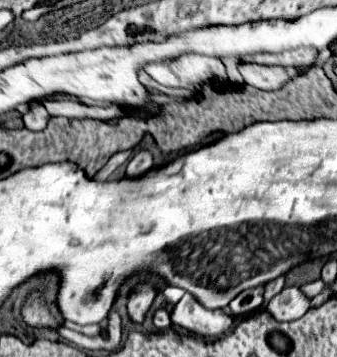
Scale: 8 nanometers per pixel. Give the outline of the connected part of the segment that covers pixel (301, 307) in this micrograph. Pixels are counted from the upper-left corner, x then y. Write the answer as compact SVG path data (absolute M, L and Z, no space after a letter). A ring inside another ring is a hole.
M285 287L267 305L267 311L277 321L295 321L303 317L309 309L311 309L311 301L301 293L299 287Z

